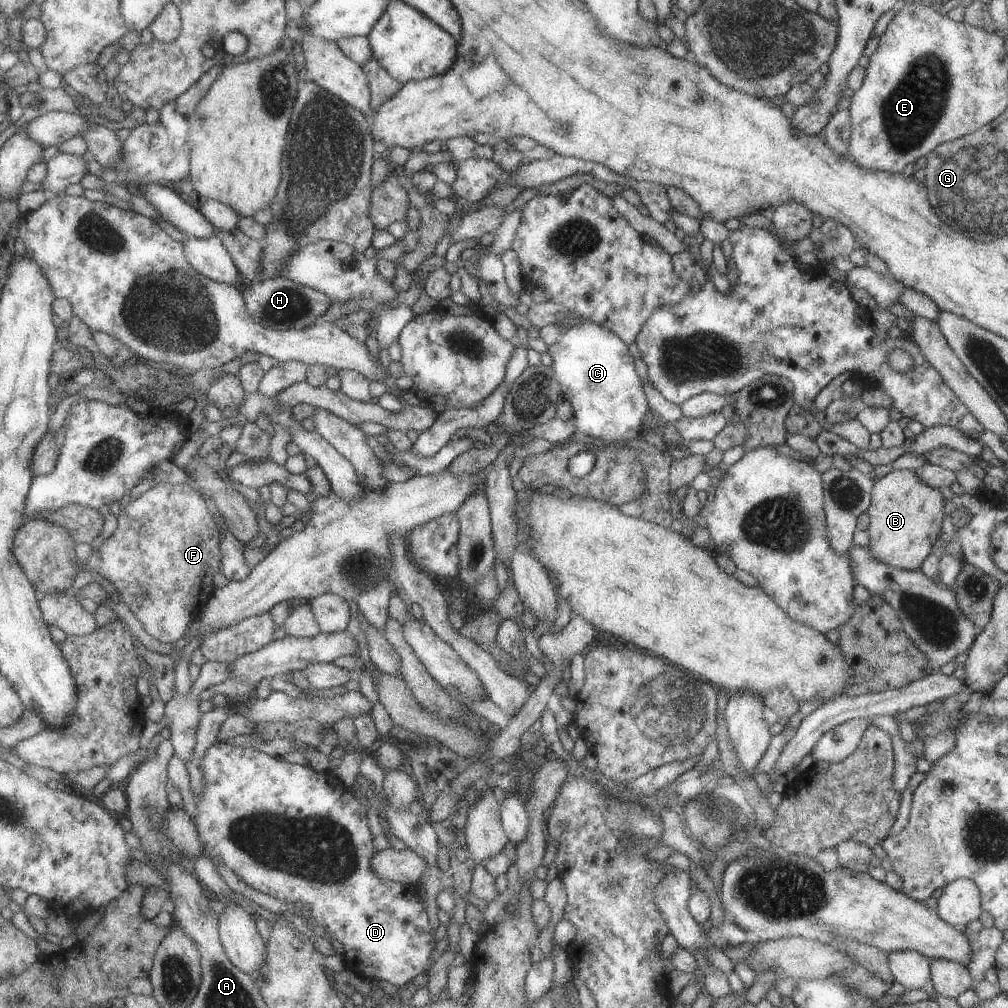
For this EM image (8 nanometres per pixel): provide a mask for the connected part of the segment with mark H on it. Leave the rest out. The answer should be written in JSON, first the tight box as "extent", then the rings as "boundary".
{"extent":[244,276,333,331],"boundary":[[[283,276],[265,278],[265,280],[251,283],[245,288],[244,299],[247,310],[253,315],[253,320],[259,320],[267,328],[276,331],[288,331],[291,329],[305,329],[311,327],[319,316],[323,316],[333,303],[331,297],[314,288],[300,285],[298,282]]]}

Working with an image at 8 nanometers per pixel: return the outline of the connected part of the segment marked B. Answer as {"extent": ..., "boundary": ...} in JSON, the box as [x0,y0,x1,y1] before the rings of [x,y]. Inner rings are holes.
{"extent":[866,469,944,571],"boundary":[[[893,469],[873,483],[866,513],[870,553],[885,564],[911,571],[919,568],[940,536],[944,498],[940,489],[925,484],[913,469]]]}

